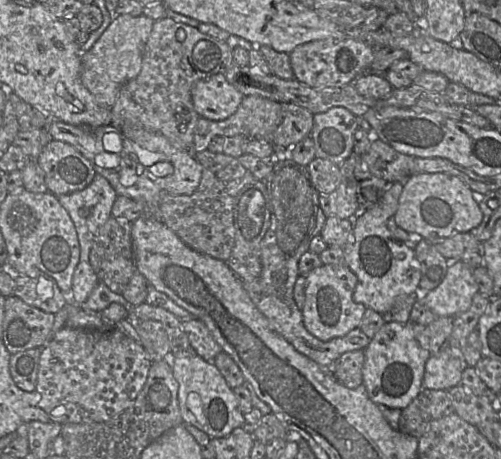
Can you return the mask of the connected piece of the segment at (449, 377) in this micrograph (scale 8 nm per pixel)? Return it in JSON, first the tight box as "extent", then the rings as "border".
{"extent":[423,341,466,390],"border":[[[446,341],[442,349],[432,354],[425,365],[423,388],[449,390],[460,385],[466,367],[461,350],[451,348]]]}

